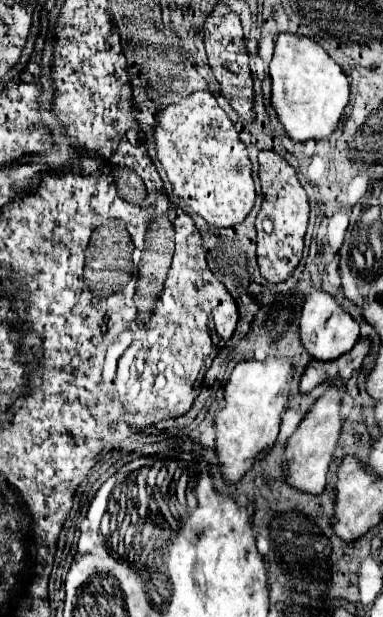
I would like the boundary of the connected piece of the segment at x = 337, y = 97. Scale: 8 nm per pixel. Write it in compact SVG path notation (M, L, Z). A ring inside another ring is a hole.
M279 34L271 60L271 106L295 142L327 138L339 124L341 112L349 102L349 82L339 64L313 40L297 34Z

